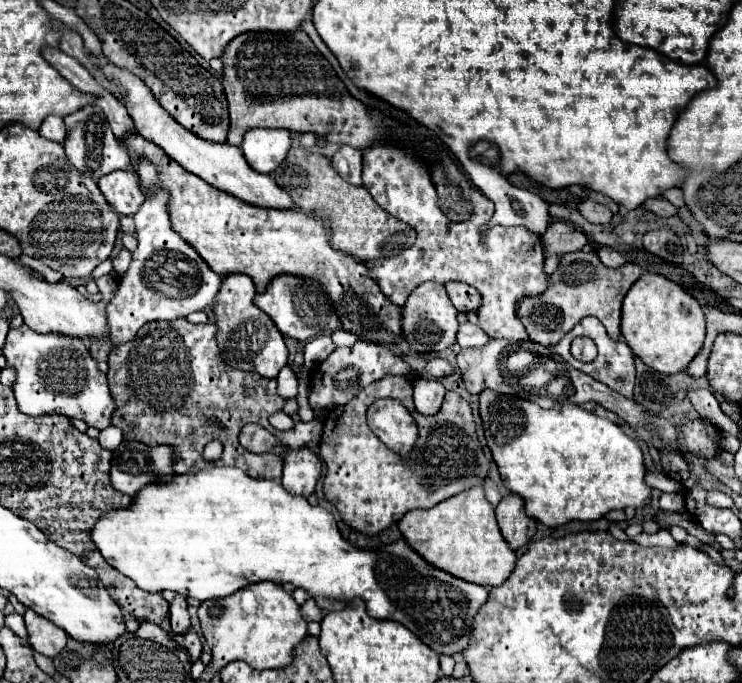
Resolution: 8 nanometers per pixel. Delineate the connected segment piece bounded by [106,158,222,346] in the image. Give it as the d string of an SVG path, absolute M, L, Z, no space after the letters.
M132 158L132 164L138 170L146 200L134 214L138 248L132 252L132 264L120 278L116 296L106 306L106 316L110 318L110 342L114 346L130 342L146 322L176 320L196 310L210 308L222 282L222 276L212 272L210 266L194 254L194 248L172 230L168 220L170 192L154 184L158 180L156 168L140 158Z

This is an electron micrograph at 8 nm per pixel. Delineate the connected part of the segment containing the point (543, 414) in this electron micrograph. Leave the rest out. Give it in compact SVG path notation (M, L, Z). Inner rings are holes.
M484 390L480 394L480 418L488 448L504 486L512 494L520 494L528 516L550 528L572 520L598 520L610 510L624 510L628 506L642 508L650 500L650 488L644 484L644 456L638 444L626 436L620 426L606 418L600 418L576 404L558 404L550 410L544 410L524 398L498 394L492 390Z

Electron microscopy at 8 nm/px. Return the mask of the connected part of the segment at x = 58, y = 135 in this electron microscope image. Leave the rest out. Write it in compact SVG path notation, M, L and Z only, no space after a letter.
M48 116L48 118L44 118L44 122L42 122L42 126L40 126L38 132L44 138L54 140L54 142L60 142L60 144L66 138L66 126L64 126L64 122L62 122L60 116Z

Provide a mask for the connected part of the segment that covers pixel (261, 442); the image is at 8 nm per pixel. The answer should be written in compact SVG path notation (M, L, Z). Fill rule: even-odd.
M246 424L240 432L240 444L246 450L257 454L272 452L278 454L277 439L258 424Z

